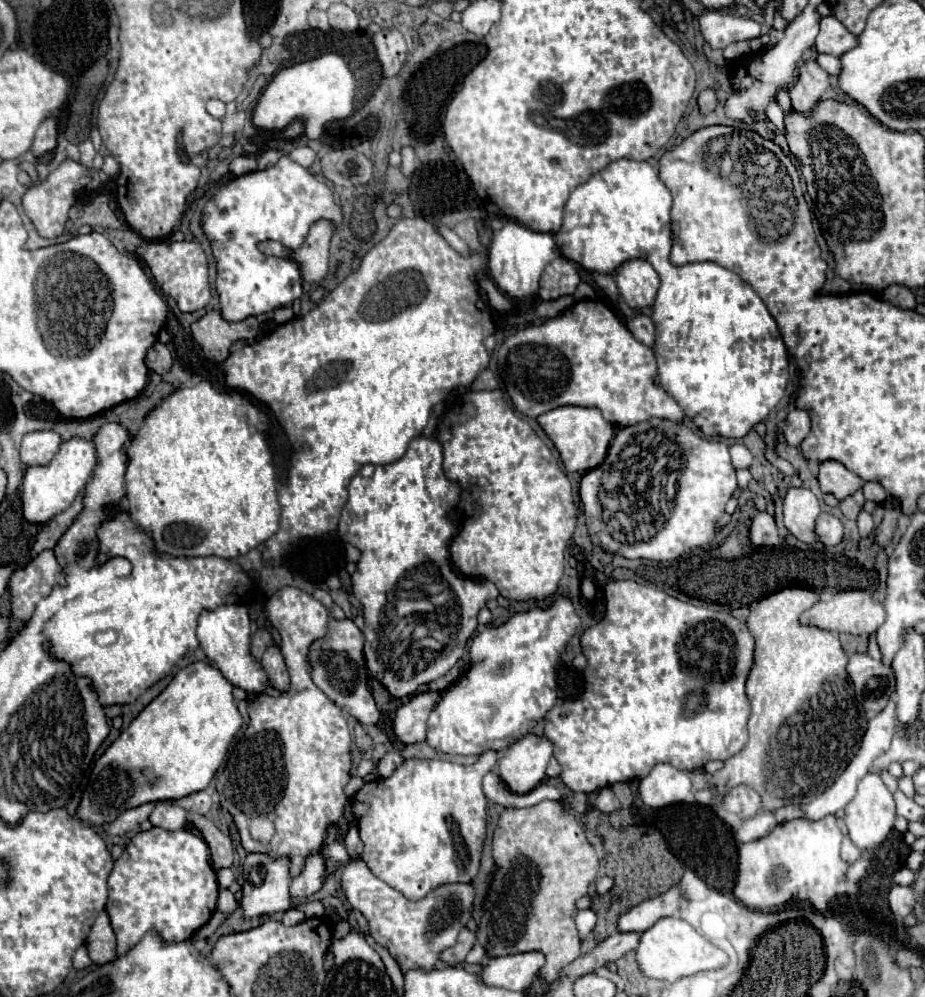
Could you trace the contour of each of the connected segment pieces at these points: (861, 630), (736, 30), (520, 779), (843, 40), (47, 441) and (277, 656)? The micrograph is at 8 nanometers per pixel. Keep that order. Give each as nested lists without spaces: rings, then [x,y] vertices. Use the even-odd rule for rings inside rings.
[[[860,589],[841,590],[829,597],[819,599],[813,607],[801,613],[799,623],[801,625],[813,625],[819,629],[827,631],[837,631],[837,633],[851,633],[851,635],[871,635],[879,625],[885,621],[885,609],[881,603],[873,599],[872,593],[867,593]]]
[[[705,11],[699,17],[699,23],[705,41],[715,49],[723,49],[729,43],[747,41],[761,35],[761,25],[757,21],[723,11]]]
[[[529,733],[501,753],[497,761],[499,777],[513,793],[529,793],[543,781],[551,755],[551,743],[545,737]]]
[[[821,17],[819,35],[815,39],[817,53],[829,53],[839,57],[847,49],[853,49],[855,45],[857,37],[853,33],[847,33],[843,23],[839,23],[835,17]]]
[[[35,431],[27,433],[19,447],[19,461],[25,467],[47,465],[57,453],[61,437],[53,431]]]
[[[277,645],[269,647],[269,649],[263,653],[261,665],[263,665],[263,669],[265,669],[265,675],[267,675],[267,681],[271,683],[271,687],[277,689],[277,691],[287,691],[289,673],[287,673],[285,661],[283,661],[281,651],[279,651]]]

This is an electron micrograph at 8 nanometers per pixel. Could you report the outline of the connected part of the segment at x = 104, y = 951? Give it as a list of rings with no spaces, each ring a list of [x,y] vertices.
[[[103,909],[93,927],[91,927],[91,933],[87,937],[87,951],[89,951],[89,957],[93,959],[93,963],[97,965],[103,965],[103,963],[109,963],[117,957],[117,943],[115,943],[115,933],[111,929],[111,923],[109,923],[109,917],[107,917],[107,911]]]

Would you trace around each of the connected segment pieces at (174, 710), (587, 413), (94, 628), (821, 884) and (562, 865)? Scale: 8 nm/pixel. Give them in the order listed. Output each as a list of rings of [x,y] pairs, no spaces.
[[[197,661],[197,663],[191,663],[191,665],[187,665],[185,669],[181,669],[181,671],[173,677],[173,681],[131,721],[131,725],[129,725],[129,727],[109,745],[109,749],[95,761],[95,767],[93,767],[93,771],[91,771],[87,789],[85,789],[83,795],[81,795],[79,807],[77,807],[77,811],[75,811],[73,817],[79,819],[79,821],[87,821],[87,823],[91,823],[91,825],[95,825],[95,827],[101,827],[101,825],[105,825],[105,823],[115,821],[123,811],[127,811],[127,809],[131,809],[131,807],[139,807],[139,805],[151,803],[151,801],[181,799],[181,797],[187,797],[187,795],[191,795],[191,793],[203,791],[203,789],[211,783],[211,779],[213,779],[215,771],[219,769],[219,765],[223,763],[223,757],[225,757],[225,753],[227,753],[227,747],[229,747],[233,735],[235,735],[235,733],[239,731],[239,727],[243,725],[243,719],[241,719],[241,715],[239,715],[239,711],[237,711],[237,707],[235,707],[235,701],[233,701],[233,693],[231,693],[231,691],[233,691],[231,683],[223,677],[223,673],[221,673],[215,665],[205,665],[203,661]]]
[[[565,405],[565,407],[557,407],[557,409],[551,409],[543,415],[539,415],[537,423],[547,433],[547,437],[553,441],[553,445],[557,447],[567,471],[591,471],[597,465],[601,465],[607,455],[607,447],[609,447],[611,439],[615,437],[613,425],[601,417],[599,409]]]
[[[125,511],[119,513],[119,515],[115,515],[115,517],[111,517],[109,521],[103,521],[103,523],[97,527],[97,539],[99,539],[99,553],[97,553],[97,563],[99,563],[99,565],[107,563],[107,561],[113,559],[113,557],[125,557],[125,559],[133,565],[133,571],[131,571],[131,575],[127,575],[125,579],[117,579],[109,589],[103,589],[103,591],[99,591],[99,593],[95,593],[95,595],[89,595],[89,597],[77,597],[77,599],[65,603],[65,605],[61,607],[61,611],[57,611],[57,613],[45,623],[45,629],[43,629],[43,647],[49,651],[49,655],[51,655],[53,659],[59,659],[59,661],[71,665],[71,671],[73,671],[75,675],[79,675],[79,677],[89,677],[89,679],[91,679],[91,687],[93,687],[93,691],[97,693],[99,703],[101,703],[103,707],[107,707],[107,705],[127,705],[127,703],[135,703],[137,697],[141,697],[149,687],[153,687],[159,679],[163,679],[163,677],[173,669],[173,665],[175,665],[185,653],[195,651],[195,649],[199,647],[196,629],[197,617],[199,617],[201,609],[215,609],[217,605],[239,603],[239,593],[241,593],[241,591],[245,593],[247,587],[253,587],[255,577],[253,577],[251,573],[243,571],[239,565],[235,565],[235,563],[231,563],[231,561],[225,561],[225,559],[219,559],[219,557],[177,559],[177,557],[171,557],[171,555],[167,555],[167,553],[159,553],[159,555],[155,557],[155,555],[153,555],[153,541],[129,519],[129,515],[127,515]]]
[[[833,815],[819,821],[779,823],[767,837],[739,847],[739,877],[733,895],[751,909],[775,909],[787,901],[807,901],[813,909],[827,913],[829,903],[847,895],[845,873],[849,865],[839,857],[841,841],[843,833]]]
[[[541,801],[525,809],[505,809],[499,817],[493,835],[493,857],[499,865],[495,881],[485,899],[485,913],[479,923],[477,939],[487,949],[489,957],[539,951],[545,955],[545,965],[539,977],[555,981],[561,969],[581,955],[581,939],[575,927],[575,901],[587,895],[587,887],[599,877],[599,861],[595,849],[585,837],[583,825],[567,813],[557,801]]]

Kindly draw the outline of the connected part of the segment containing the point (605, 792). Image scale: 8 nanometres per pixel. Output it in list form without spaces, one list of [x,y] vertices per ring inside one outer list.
[[[605,787],[605,789],[599,789],[593,807],[597,807],[597,809],[603,811],[603,813],[613,813],[613,811],[619,807],[619,801],[617,801],[615,793],[613,793],[609,787]]]

